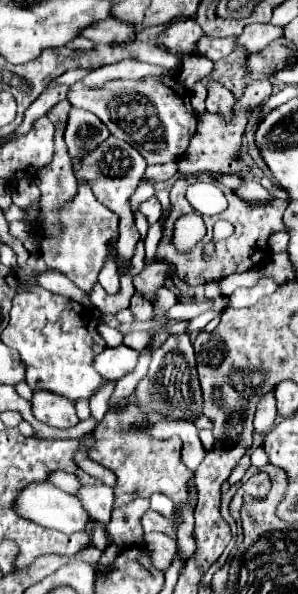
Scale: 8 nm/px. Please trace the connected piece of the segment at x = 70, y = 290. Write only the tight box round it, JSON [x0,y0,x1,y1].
[37,269,92,308]

